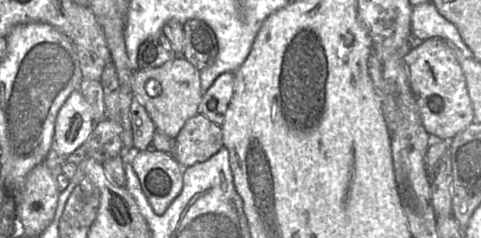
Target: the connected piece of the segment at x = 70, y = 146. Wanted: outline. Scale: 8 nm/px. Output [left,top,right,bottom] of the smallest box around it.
[54,89,95,158]

